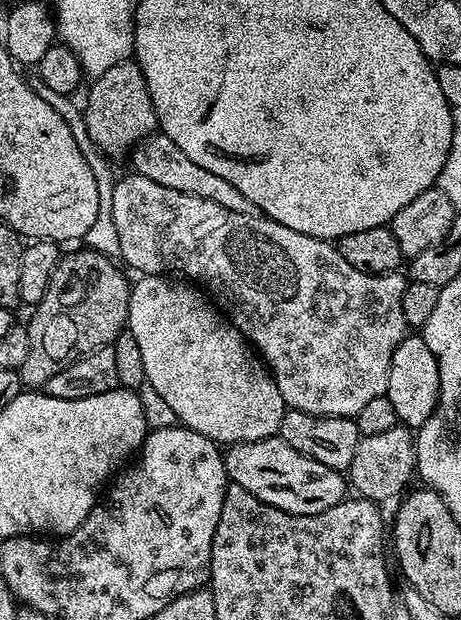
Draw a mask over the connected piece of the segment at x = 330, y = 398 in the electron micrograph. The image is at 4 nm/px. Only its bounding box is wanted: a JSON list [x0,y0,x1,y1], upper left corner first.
[111,174,407,419]

